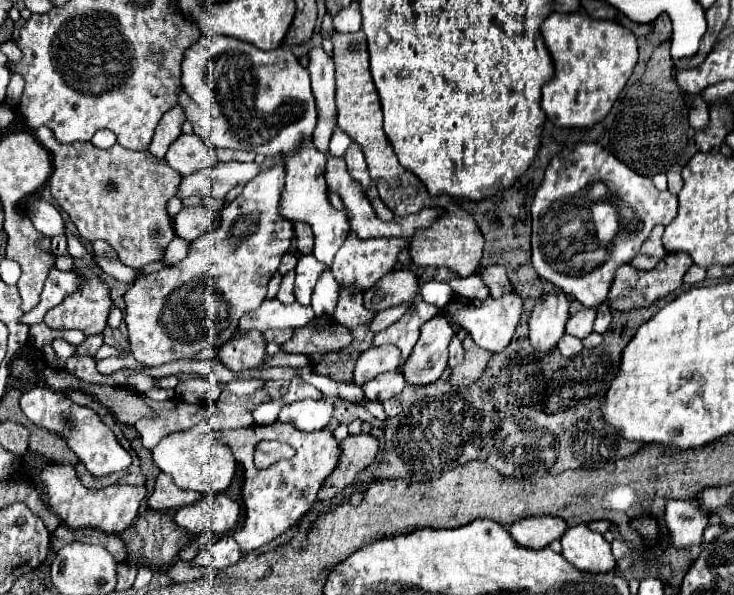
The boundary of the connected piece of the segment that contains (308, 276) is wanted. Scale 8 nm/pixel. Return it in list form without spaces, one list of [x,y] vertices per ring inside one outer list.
[[[303,254],[303,256],[299,256],[299,264],[297,264],[295,272],[297,272],[297,278],[295,278],[297,302],[309,304],[313,288],[315,288],[319,276],[325,272],[325,264],[315,260],[313,254]]]

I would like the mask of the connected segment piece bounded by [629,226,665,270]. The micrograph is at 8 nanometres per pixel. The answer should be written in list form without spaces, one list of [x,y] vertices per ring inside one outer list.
[[[655,226],[649,234],[649,238],[643,242],[641,250],[631,258],[631,266],[639,268],[639,270],[651,270],[655,268],[655,264],[663,258],[665,248],[661,244],[661,236],[663,236],[663,226]]]

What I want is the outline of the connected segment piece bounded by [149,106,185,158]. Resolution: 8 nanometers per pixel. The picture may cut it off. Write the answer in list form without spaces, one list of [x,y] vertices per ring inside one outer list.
[[[175,106],[171,108],[163,120],[159,122],[157,130],[155,130],[155,136],[151,138],[151,144],[149,144],[149,152],[157,158],[163,158],[163,154],[167,152],[169,144],[181,134],[181,126],[185,122],[185,112],[181,106]]]

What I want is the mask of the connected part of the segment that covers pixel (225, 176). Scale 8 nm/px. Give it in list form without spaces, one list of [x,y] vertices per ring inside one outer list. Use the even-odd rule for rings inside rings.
[[[219,162],[207,170],[199,170],[191,176],[185,176],[179,184],[179,198],[187,196],[213,196],[213,198],[225,198],[231,188],[237,184],[247,184],[259,174],[259,166],[253,164],[243,164],[243,162]]]

